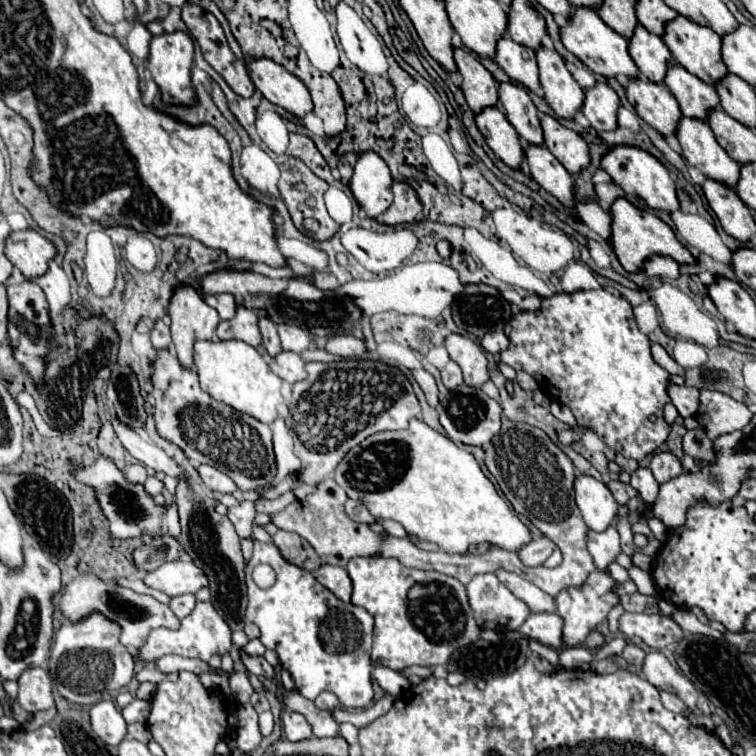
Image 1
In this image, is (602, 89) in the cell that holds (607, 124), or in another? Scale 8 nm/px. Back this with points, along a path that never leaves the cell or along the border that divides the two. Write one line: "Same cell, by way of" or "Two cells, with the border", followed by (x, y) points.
Same cell, by way of (607, 107)

